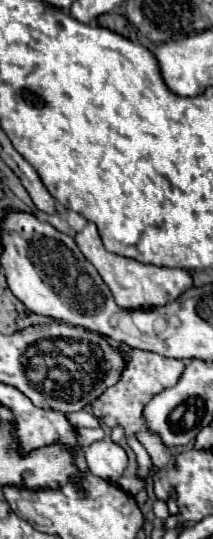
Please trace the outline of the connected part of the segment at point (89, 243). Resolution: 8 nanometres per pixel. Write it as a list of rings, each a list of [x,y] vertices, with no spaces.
[[[88,223],[76,237],[76,243],[84,257],[96,267],[104,283],[110,287],[116,303],[124,309],[150,309],[150,307],[160,307],[166,303],[176,301],[186,289],[194,285],[192,275],[186,269],[170,269],[170,267],[156,267],[156,265],[144,265],[136,259],[128,259],[116,253],[106,251],[98,229],[94,223]]]

